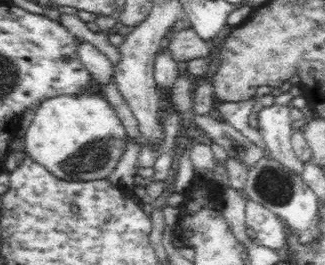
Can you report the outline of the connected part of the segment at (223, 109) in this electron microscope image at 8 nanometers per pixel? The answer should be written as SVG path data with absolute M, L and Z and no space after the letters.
M259 95L251 97L247 101L214 104L214 107L226 123L229 123L236 131L241 132L249 141L257 144L264 151L266 145L261 134L252 129L249 124L249 117L259 107Z

